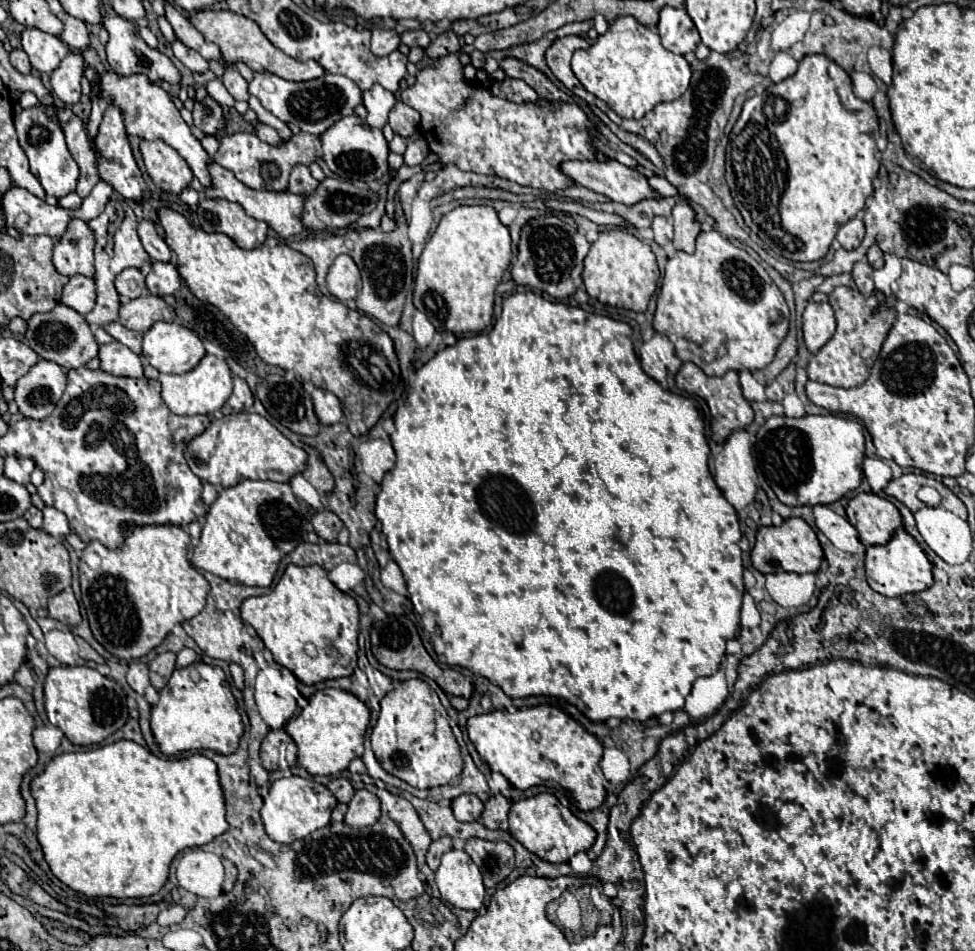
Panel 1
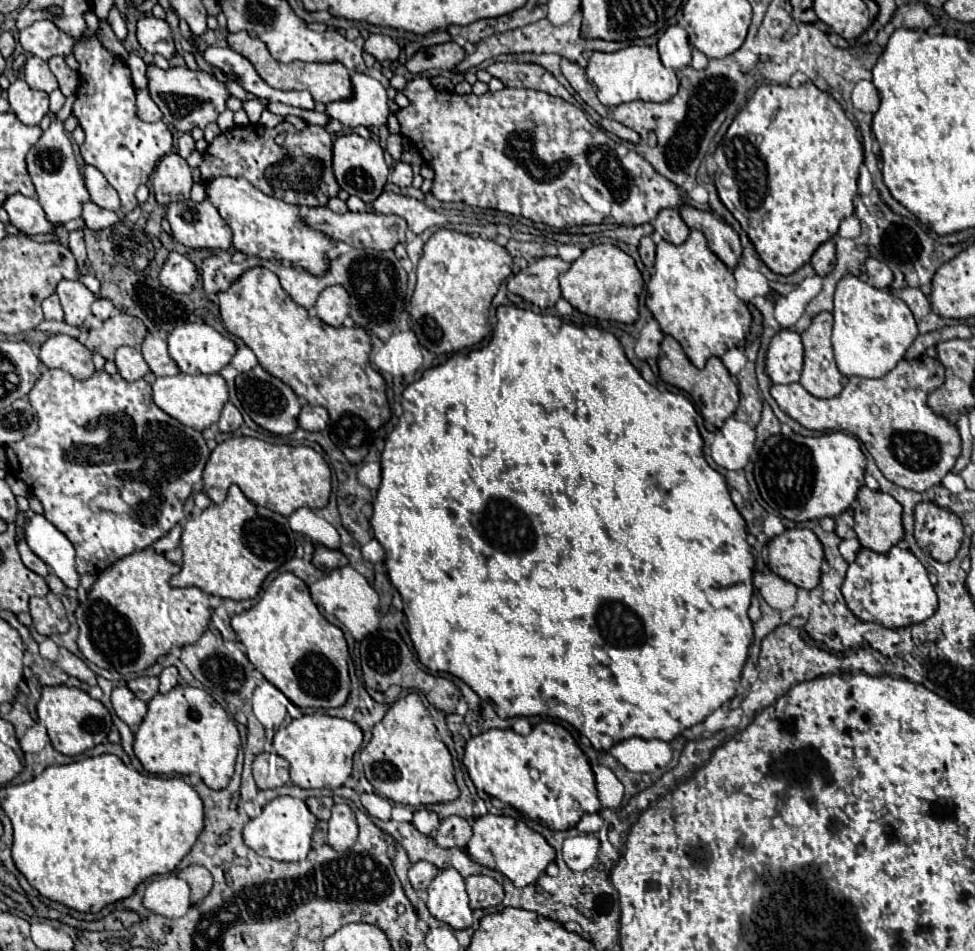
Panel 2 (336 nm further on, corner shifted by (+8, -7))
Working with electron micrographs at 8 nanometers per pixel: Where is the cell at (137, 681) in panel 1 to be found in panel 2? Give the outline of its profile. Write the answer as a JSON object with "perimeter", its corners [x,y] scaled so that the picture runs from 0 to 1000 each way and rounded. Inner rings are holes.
{"perimeter":[[[122,720],[116,725],[114,739],[122,756],[128,758],[132,764],[141,764],[151,750],[151,739],[141,735],[128,720]]]}

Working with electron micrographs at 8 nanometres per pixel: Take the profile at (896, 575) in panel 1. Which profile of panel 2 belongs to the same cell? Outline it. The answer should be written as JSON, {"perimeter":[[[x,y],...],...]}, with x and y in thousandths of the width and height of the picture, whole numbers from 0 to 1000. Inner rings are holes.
{"perimeter":[[[920,573],[906,584],[883,577],[879,581],[879,588],[869,598],[863,621],[869,638],[877,645],[877,649],[881,649],[883,653],[904,655],[908,659],[945,655],[961,640],[961,626],[951,607],[951,598],[932,577],[922,577]]]}

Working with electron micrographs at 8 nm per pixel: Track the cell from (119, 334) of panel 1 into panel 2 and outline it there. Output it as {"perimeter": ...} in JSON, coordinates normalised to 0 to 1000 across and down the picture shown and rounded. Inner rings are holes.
{"perimeter":[[[151,352],[145,361],[145,371],[147,371],[147,377],[151,380],[155,392],[159,392],[161,396],[163,394],[182,394],[184,388],[179,386],[179,382],[175,380],[173,371],[171,371],[171,361],[169,356],[163,356],[163,354],[155,354]]]}

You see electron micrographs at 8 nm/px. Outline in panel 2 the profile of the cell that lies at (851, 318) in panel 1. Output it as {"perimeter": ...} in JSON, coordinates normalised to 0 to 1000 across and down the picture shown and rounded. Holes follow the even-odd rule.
{"perimeter":[[[850,327],[840,329],[828,348],[822,350],[826,363],[826,386],[822,392],[822,405],[836,417],[852,420],[869,405],[869,396],[861,392],[854,377],[852,363],[854,331]]]}

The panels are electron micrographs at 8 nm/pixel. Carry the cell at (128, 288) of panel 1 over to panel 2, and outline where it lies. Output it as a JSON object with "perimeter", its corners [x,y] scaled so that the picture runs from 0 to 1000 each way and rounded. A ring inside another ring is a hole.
{"perimeter":[[[102,312],[95,321],[93,321],[93,327],[99,335],[112,335],[116,329],[118,329],[118,321],[114,319],[114,314],[108,314],[108,312]]]}

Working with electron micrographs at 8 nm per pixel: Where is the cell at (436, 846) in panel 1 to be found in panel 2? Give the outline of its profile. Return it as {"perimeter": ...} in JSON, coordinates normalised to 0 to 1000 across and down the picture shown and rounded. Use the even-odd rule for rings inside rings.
{"perimeter":[[[428,905],[422,910],[419,914],[419,926],[424,931],[426,937],[436,937],[438,931],[442,928],[442,924],[448,920],[448,912],[440,905]]]}

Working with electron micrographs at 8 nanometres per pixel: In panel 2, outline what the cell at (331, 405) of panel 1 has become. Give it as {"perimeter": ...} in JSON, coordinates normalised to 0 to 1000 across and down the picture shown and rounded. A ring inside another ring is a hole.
{"perimeter":[[[311,426],[309,434],[307,434],[307,449],[311,449],[313,453],[329,453],[335,449],[337,436],[331,428],[323,428],[323,426]]]}

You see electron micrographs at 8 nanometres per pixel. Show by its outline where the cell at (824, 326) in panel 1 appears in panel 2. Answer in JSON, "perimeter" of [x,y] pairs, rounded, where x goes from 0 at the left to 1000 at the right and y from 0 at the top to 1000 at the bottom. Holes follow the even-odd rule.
{"perimeter":[[[801,346],[787,369],[787,394],[793,403],[815,403],[824,390],[824,359],[813,346]]]}

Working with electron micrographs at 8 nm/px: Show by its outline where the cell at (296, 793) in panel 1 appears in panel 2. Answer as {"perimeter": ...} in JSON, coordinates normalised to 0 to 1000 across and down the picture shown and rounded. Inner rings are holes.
{"perimeter":[[[296,836],[282,838],[276,842],[268,857],[257,861],[249,872],[251,886],[270,901],[278,901],[284,905],[309,905],[315,901],[319,893],[319,878],[325,870],[325,859],[317,853],[313,842]]]}

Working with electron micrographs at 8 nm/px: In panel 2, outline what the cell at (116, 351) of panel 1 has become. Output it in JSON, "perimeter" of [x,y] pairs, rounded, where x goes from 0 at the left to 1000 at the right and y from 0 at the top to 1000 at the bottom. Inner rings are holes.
{"perimeter":[[[122,365],[118,371],[118,384],[128,401],[141,401],[153,390],[153,384],[138,365]]]}

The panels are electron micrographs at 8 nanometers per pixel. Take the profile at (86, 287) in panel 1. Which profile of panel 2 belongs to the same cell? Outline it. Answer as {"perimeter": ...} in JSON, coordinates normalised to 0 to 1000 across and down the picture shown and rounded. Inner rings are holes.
{"perimeter":[[[50,310],[46,317],[44,317],[44,329],[46,329],[46,335],[56,335],[56,338],[65,338],[65,323],[58,314],[58,310]]]}

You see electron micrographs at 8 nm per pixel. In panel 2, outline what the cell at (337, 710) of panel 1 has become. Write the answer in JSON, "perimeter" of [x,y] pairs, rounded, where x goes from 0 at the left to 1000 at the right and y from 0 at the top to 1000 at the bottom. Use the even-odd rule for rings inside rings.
{"perimeter":[[[319,750],[301,756],[292,767],[286,767],[280,775],[280,788],[296,800],[298,823],[311,830],[344,830],[360,815],[362,794],[370,785],[370,779],[372,771],[364,760],[331,750]]]}

